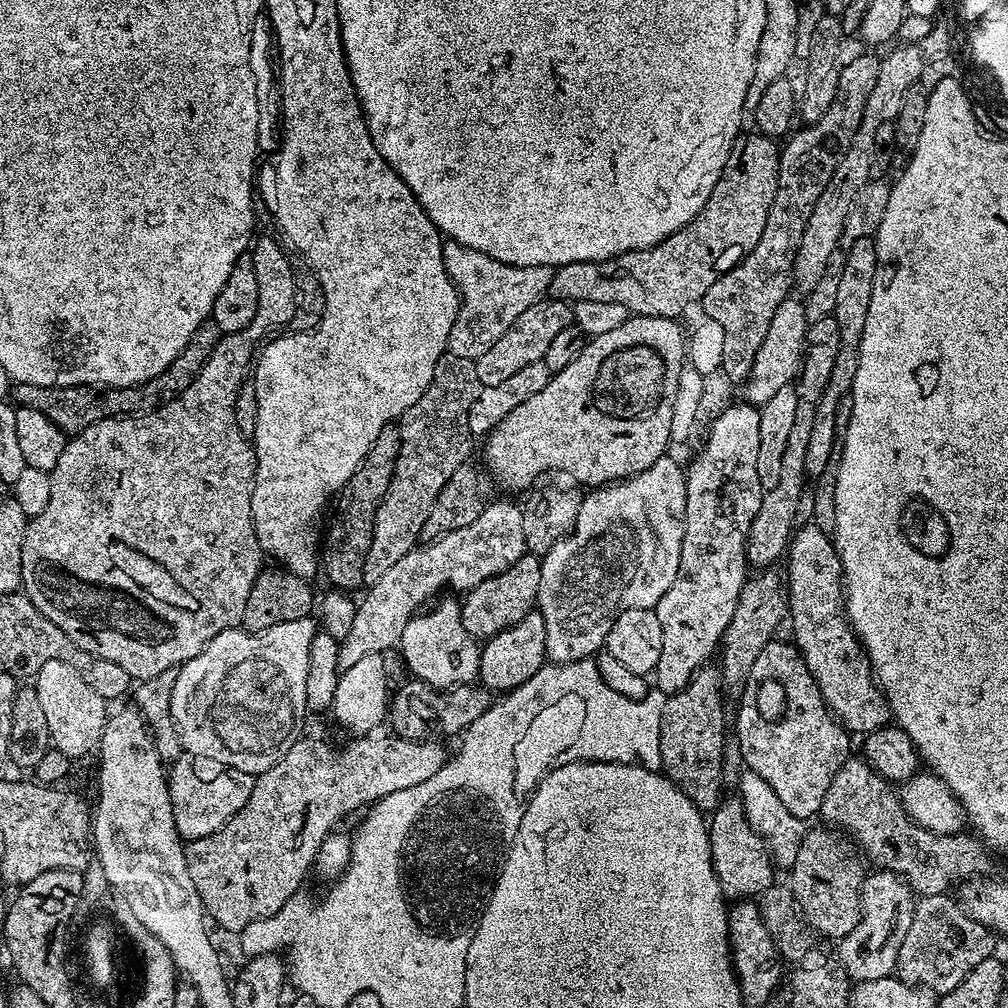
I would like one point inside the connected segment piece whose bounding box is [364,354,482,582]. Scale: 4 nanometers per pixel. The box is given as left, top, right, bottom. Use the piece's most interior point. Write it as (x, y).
(435, 438)

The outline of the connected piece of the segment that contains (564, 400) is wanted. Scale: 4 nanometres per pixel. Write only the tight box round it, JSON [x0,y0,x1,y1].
[483,315,686,492]

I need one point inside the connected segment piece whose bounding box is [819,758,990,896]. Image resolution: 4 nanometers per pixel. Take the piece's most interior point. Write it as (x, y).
(868, 807)

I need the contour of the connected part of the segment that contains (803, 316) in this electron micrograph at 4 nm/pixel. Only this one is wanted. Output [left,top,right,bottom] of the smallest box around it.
[743,298,808,406]

